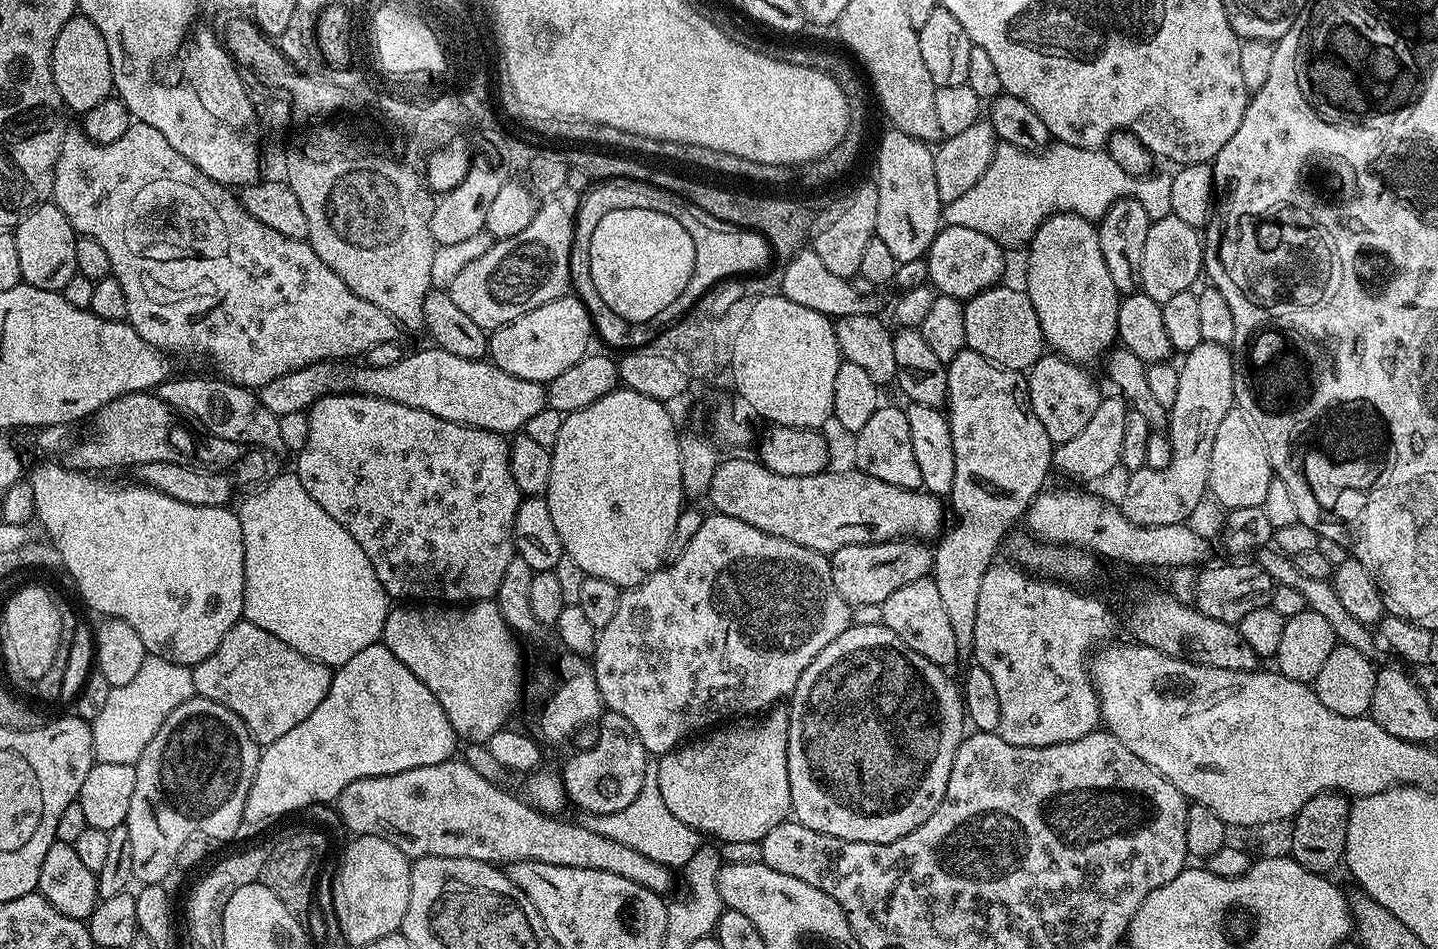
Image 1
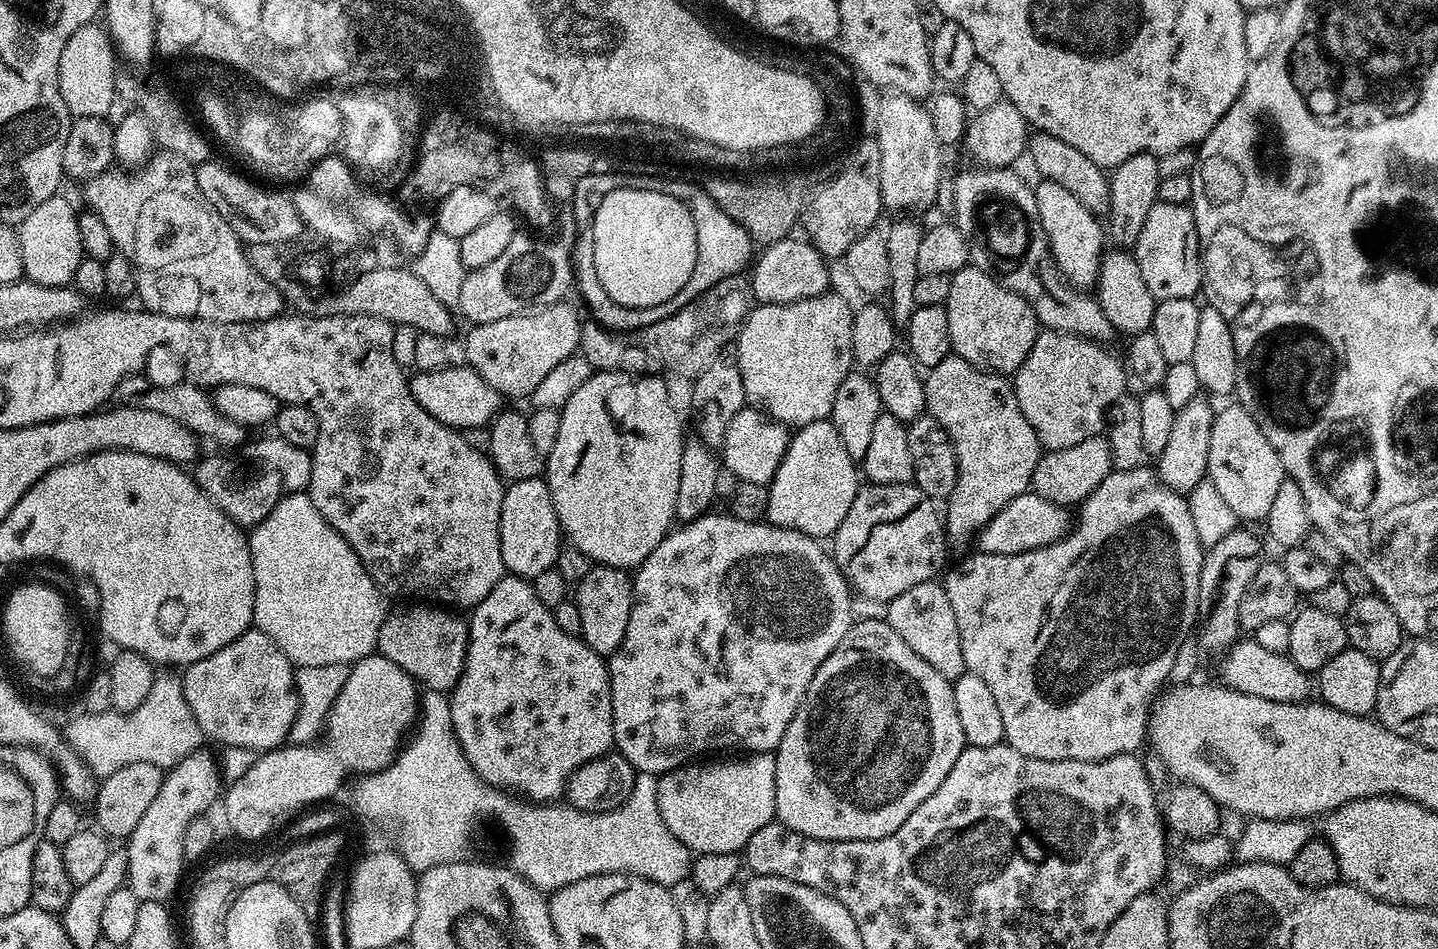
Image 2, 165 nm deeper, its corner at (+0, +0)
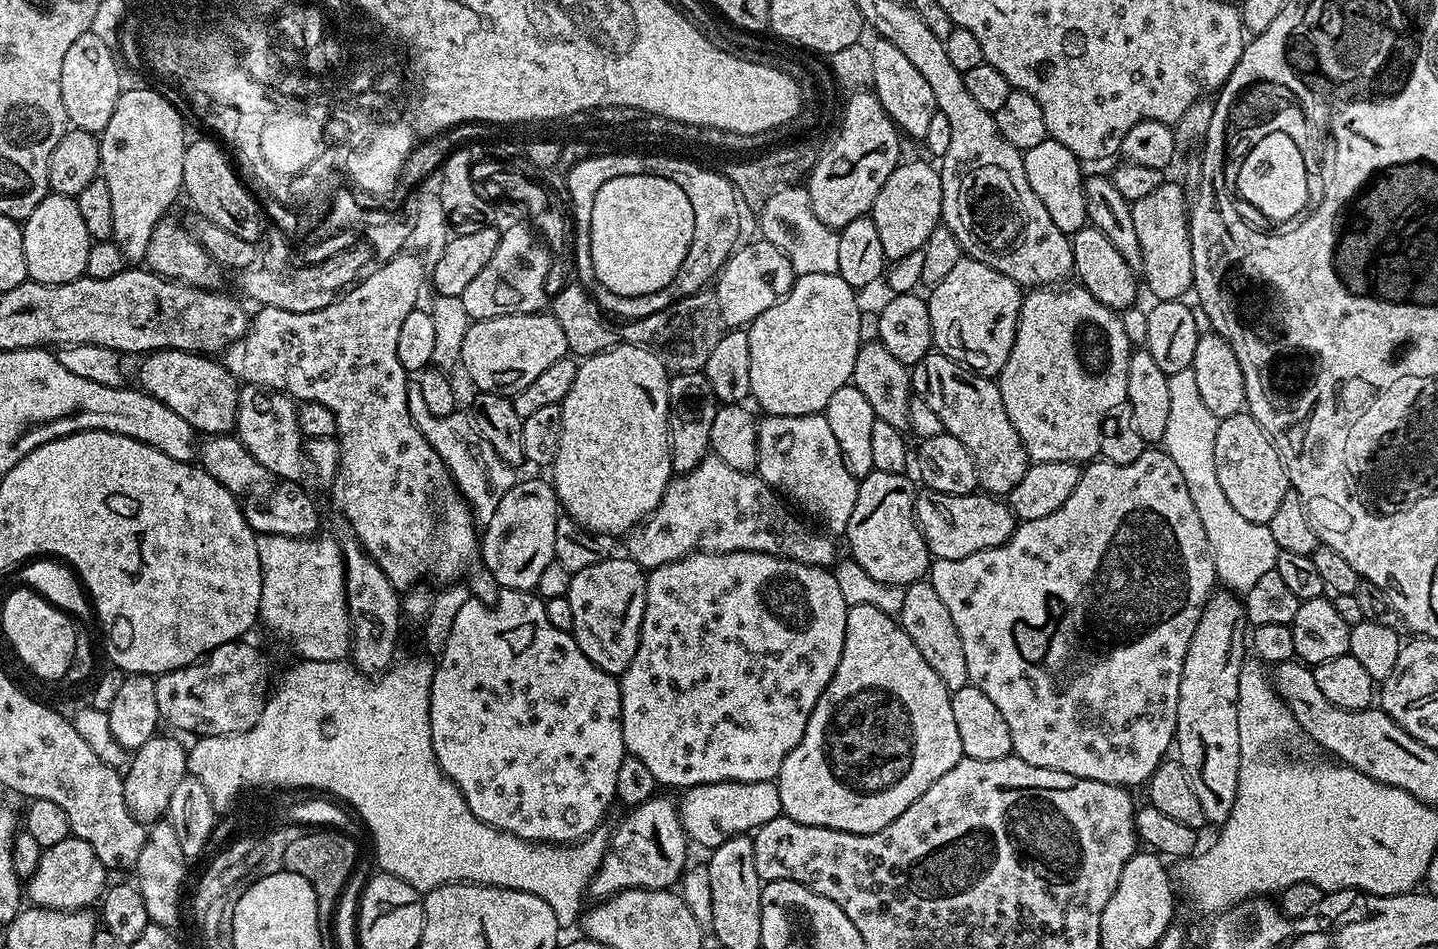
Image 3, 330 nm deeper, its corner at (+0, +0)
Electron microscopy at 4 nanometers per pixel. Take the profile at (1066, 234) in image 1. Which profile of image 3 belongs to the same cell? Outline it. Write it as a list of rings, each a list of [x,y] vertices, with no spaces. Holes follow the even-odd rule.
[[[1054,139],[1038,142],[1038,146],[1027,149],[1023,153],[1026,166],[1026,179],[1030,181],[1030,190],[1038,194],[1042,206],[1050,210],[1050,218],[1054,218],[1054,226],[1058,230],[1069,234],[1075,234],[1079,228],[1088,224],[1088,211],[1086,210],[1086,194],[1084,182],[1086,172],[1083,172],[1082,162],[1062,142]]]

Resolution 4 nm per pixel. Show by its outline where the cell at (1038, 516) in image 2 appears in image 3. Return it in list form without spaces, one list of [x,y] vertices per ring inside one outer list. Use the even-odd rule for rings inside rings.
[[[920,490],[916,494],[916,524],[929,553],[937,560],[966,558],[966,554],[1002,546],[1012,537],[1017,523],[1007,503],[991,494],[955,496],[931,490]]]

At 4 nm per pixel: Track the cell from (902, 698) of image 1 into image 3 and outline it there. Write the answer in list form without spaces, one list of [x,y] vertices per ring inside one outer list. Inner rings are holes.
[[[854,605],[848,609],[846,638],[838,670],[834,670],[834,678],[830,678],[826,690],[822,690],[822,698],[818,698],[810,714],[810,722],[806,722],[806,734],[802,734],[802,742],[798,742],[798,746],[794,746],[790,754],[786,754],[786,762],[782,762],[780,775],[774,781],[780,799],[780,811],[794,822],[806,826],[822,826],[850,834],[874,834],[890,826],[890,822],[894,822],[894,818],[898,818],[898,814],[902,814],[906,806],[914,806],[914,802],[918,802],[918,798],[922,798],[922,794],[926,794],[926,790],[930,790],[930,786],[934,786],[934,782],[938,782],[938,778],[942,778],[942,774],[946,774],[946,770],[951,770],[963,756],[962,738],[958,738],[958,725],[954,722],[952,693],[942,682],[942,678],[938,678],[938,674],[930,670],[930,662],[926,662],[926,658],[918,654],[918,646],[910,642],[904,629],[891,615],[874,606]]]

